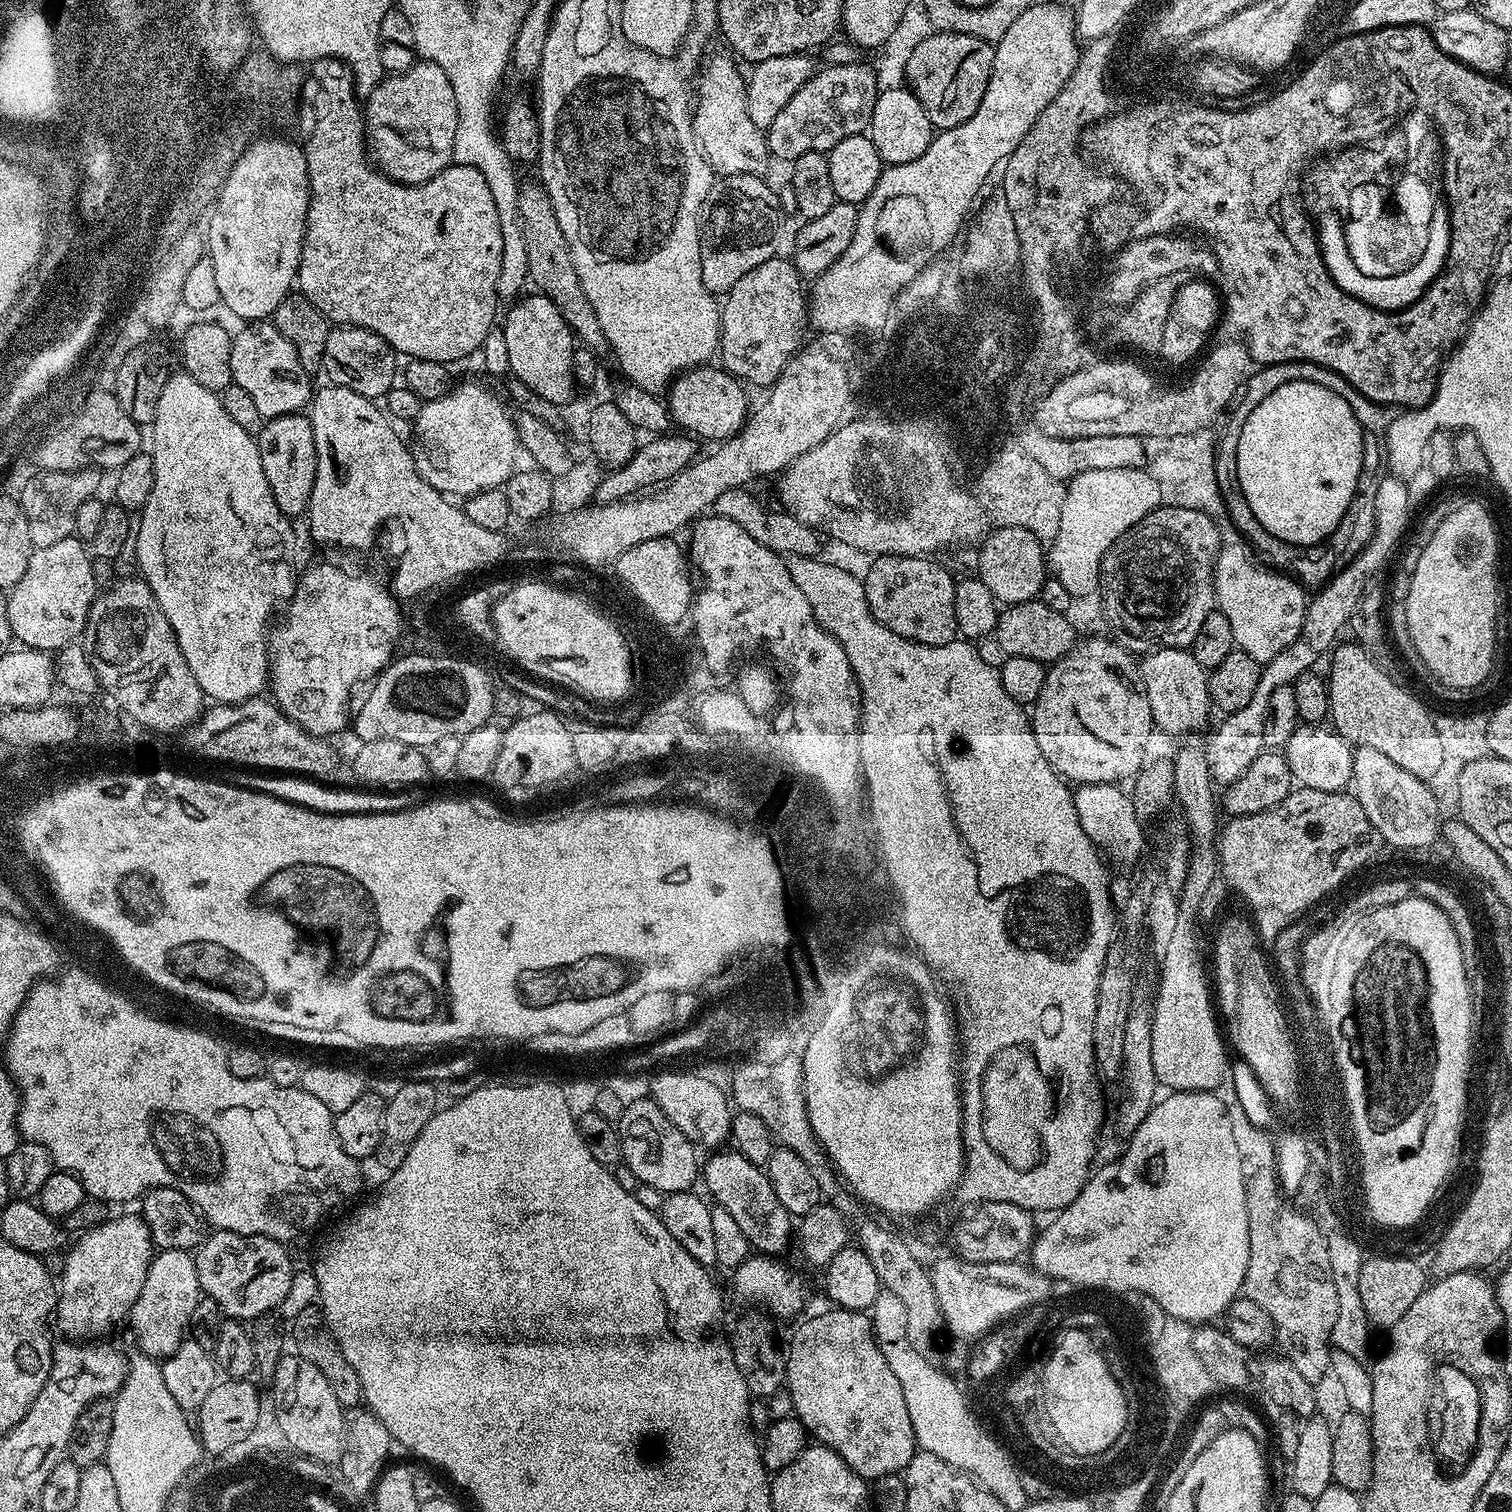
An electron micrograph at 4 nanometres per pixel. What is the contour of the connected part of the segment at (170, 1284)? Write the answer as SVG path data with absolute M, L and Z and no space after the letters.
M160 1250L153 1255L142 1294L134 1302L130 1313L132 1328L136 1331L139 1351L151 1358L167 1358L186 1339L184 1331L202 1301L198 1270L192 1252Z

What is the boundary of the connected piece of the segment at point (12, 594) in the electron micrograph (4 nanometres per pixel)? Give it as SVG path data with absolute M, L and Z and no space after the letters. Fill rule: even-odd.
M75 535L62 538L62 542L54 542L54 546L32 549L26 572L7 593L10 630L13 637L25 649L36 649L40 652L54 654L83 637L84 627L88 621L88 611L91 610L98 595L96 572L92 569L92 562L94 563L94 560L85 541Z

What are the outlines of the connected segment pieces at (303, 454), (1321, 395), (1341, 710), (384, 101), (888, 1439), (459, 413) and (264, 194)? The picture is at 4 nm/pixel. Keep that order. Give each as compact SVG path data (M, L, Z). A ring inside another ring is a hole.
M291 412L289 416L273 416L265 419L255 439L266 482L270 482L270 490L274 494L274 502L278 502L284 516L303 517L308 511L316 477L316 447L311 419L300 412Z
M1301 380L1286 382L1286 386L1278 386L1274 394L1266 394L1266 398L1262 398L1262 402L1258 402L1254 410L1250 410L1250 418L1246 418L1238 438L1236 475L1242 486L1242 494L1246 494L1246 502L1250 502L1250 510L1254 510L1254 518L1258 518L1258 522L1262 522L1262 526L1266 526L1266 530L1270 530L1274 538L1282 538L1282 542L1295 544L1297 548L1310 548L1313 544L1325 543L1337 535L1338 529L1343 525L1344 515L1352 507L1352 499L1358 486L1358 474L1362 470L1362 458L1366 451L1366 432L1360 429L1360 424L1362 424L1361 417L1357 416L1350 402L1346 402L1346 398L1334 394L1334 390L1326 390L1326 386Z
M1355 642L1347 643L1342 646L1340 644L1331 653L1331 656L1333 655L1332 673L1327 673L1326 676L1328 681L1328 697L1331 702L1329 717L1331 723L1334 722L1335 724L1333 724L1335 731L1357 747L1375 748L1398 764L1400 768L1404 768L1404 770L1424 768L1424 772L1428 772L1428 768L1436 768L1440 771L1442 760L1432 760L1432 756L1443 757L1443 747L1432 748L1432 746L1441 744L1441 739L1432 740L1432 736L1438 734L1434 724L1433 713L1429 712L1418 697L1392 680L1388 676L1390 674L1385 669L1378 667L1373 662L1371 656L1359 644Z
M420 60L405 72L388 74L375 85L376 88L368 96L368 104L363 105L364 127L366 129L366 148L374 161L375 167L384 175L396 180L399 184L424 184L452 164L452 151L454 150L454 134L458 131L458 102L454 102L454 86L450 86L450 78L446 78L446 70L429 60Z
M833 1307L832 1312L824 1312L821 1316L812 1316L805 1324L800 1324L796 1328L796 1333L792 1336L792 1341L786 1348L786 1359L784 1360L784 1378L786 1387L790 1390L792 1399L792 1410L796 1419L802 1422L802 1426L808 1431L809 1437L815 1443L825 1444L830 1450L834 1450L854 1470L865 1480L871 1482L886 1474L900 1474L907 1468L910 1458L918 1451L914 1426L910 1422L910 1410L906 1410L906 1398L902 1398L902 1386L898 1386L898 1378L894 1378L894 1370L890 1370L890 1362L882 1358L882 1350L876 1345L876 1336L872 1332L872 1317L867 1311L852 1312L849 1308Z
M468 380L465 384L460 384L453 387L445 396L439 396L436 400L430 400L425 403L424 408L418 414L418 418L411 425L412 440L410 436L410 447L412 449L412 457L418 466L418 470L422 474L422 478L426 478L426 482L430 482L430 486L434 486L437 490L447 494L452 498L467 498L470 496L477 496L479 492L485 492L491 488L503 489L508 479L512 477L513 472L517 471L518 464L516 464L516 451L521 451L521 444L516 435L515 422L512 420L512 412L507 408L490 389L484 384L475 384L474 381Z
M264 134L247 155L240 155L237 164L239 167L228 181L219 211L209 222L206 256L213 262L219 303L228 307L240 322L264 322L290 295L300 275L304 245L300 235L305 205L304 160L282 136Z

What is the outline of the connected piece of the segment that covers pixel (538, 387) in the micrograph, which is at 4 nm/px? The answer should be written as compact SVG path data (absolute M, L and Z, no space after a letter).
M534 292L534 295L525 295L513 303L505 318L502 327L506 334L506 350L509 351L511 375L517 379L524 388L539 394L541 398L554 403L566 403L574 397L577 387L576 375L573 374L573 354L576 349L576 339L572 328L566 322L564 315L548 296Z

